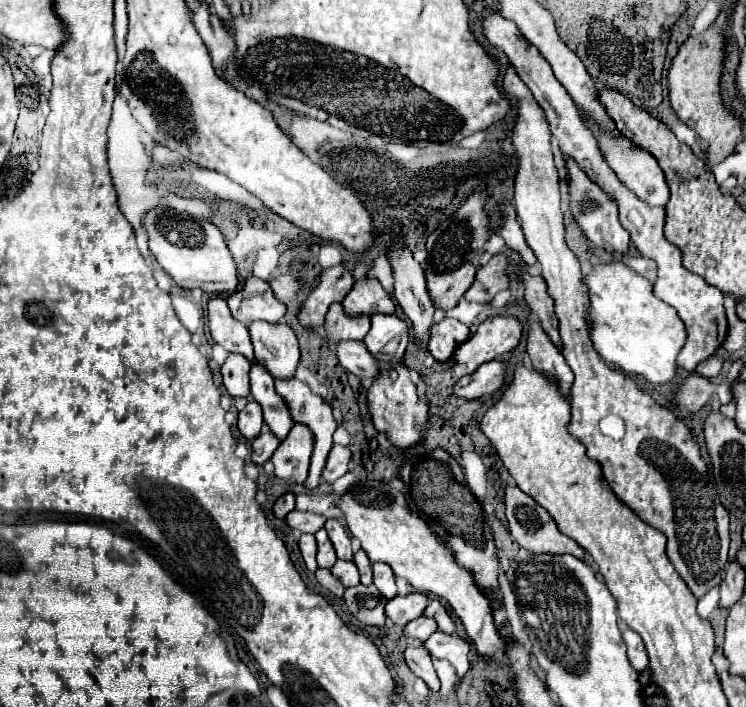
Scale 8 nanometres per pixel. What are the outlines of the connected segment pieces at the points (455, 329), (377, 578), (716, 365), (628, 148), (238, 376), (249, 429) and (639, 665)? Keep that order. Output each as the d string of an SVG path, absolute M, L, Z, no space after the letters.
M445 317L443 321L435 323L431 327L431 337L429 337L429 353L445 363L447 359L453 357L457 347L469 339L469 327L459 323L457 319Z
M373 563L373 585L387 597L393 599L397 595L395 587L395 575L393 569L385 563Z
M711 355L711 357L707 357L705 361L701 361L697 365L697 373L707 377L707 379L717 379L721 375L721 365L723 365L723 361L719 357Z
M603 133L599 135L599 145L619 181L623 181L623 185L627 185L641 201L647 201L649 205L667 205L669 187L651 153L635 149L627 137L621 137L619 143L607 141Z
M229 355L227 363L221 367L223 383L231 397L247 397L249 395L249 361L239 355Z
M249 401L247 407L239 413L239 431L247 439L255 439L263 427L263 415L257 401Z
M627 629L627 631L623 633L623 641L627 643L627 655L629 655L631 665L633 665L637 671L643 671L643 669L649 665L649 657L647 657L647 653L645 653L645 645L643 645L641 637L639 637L635 631Z

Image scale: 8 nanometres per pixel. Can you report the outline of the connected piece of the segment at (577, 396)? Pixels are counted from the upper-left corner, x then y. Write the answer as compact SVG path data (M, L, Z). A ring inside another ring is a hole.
M513 67L505 73L503 89L517 99L517 123L513 127L513 145L519 157L519 171L515 177L515 211L527 245L543 267L543 279L547 281L549 295L555 299L563 355L575 373L569 429L587 447L587 457L601 465L603 477L617 499L623 501L641 521L659 529L667 537L667 557L691 593L701 599L723 579L729 551L729 513L715 491L707 463L703 461L689 427L667 407L659 405L649 393L641 391L623 371L609 367L595 351L589 337L587 285L583 283L579 259L565 243L563 213L559 207L559 175L553 163L547 119ZM611 413L619 415L625 423L625 435L619 441L613 441L607 435L607 429L601 429L601 419Z

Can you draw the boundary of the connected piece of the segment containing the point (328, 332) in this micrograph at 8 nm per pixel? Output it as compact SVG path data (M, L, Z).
M335 303L325 317L323 331L323 339L329 343L329 349L335 349L341 341L363 341L369 331L369 317L355 317L355 321L351 321L351 317L343 317L341 303Z

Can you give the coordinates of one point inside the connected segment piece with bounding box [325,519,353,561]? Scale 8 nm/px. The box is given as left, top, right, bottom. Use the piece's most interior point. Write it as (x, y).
(338, 535)

